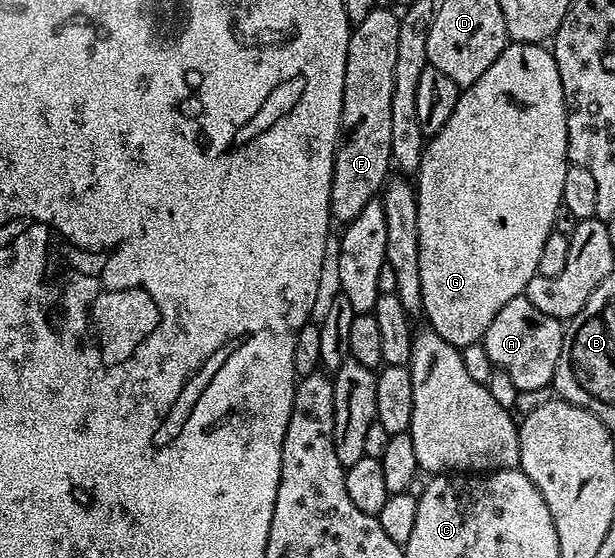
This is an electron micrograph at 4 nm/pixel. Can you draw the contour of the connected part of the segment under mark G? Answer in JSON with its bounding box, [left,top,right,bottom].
[414,42,568,348]

